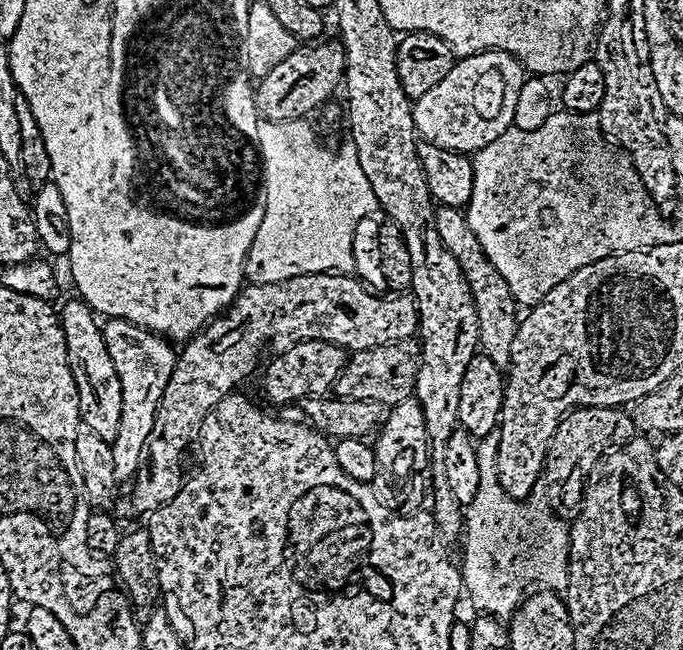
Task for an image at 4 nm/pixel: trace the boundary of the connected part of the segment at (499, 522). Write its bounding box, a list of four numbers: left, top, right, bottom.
[460,440,570,620]

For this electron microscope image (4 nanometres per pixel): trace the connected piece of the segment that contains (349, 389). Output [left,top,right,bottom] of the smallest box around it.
[330,339,420,401]

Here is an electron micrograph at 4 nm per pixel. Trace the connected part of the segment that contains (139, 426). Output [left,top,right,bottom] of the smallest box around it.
[103,318,185,473]

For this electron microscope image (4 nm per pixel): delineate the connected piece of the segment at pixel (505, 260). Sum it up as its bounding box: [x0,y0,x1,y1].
[463,103,666,302]

